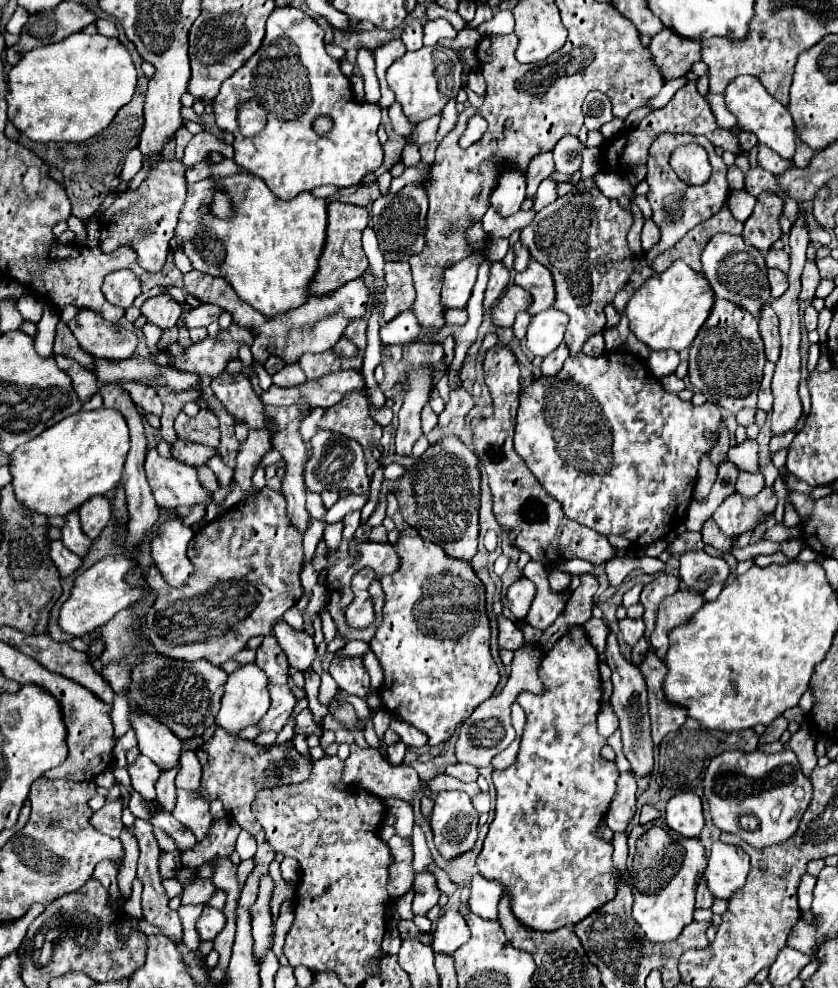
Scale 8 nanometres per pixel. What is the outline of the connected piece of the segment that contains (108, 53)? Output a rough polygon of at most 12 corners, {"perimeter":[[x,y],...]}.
{"perimeter":[[67,36],[7,74],[35,142],[83,142],[137,84],[117,38]]}

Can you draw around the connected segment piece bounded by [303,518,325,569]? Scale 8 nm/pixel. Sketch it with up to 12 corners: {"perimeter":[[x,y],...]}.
{"perimeter":[[311,518],[304,534],[303,569],[311,564],[325,523]]}

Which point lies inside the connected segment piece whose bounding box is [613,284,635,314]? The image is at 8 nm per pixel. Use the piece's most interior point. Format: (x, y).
(622, 296)

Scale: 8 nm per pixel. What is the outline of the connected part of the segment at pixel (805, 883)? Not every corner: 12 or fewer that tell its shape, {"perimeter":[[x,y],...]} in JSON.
{"perimeter":[[803,874],[797,898],[799,908],[807,912],[811,908],[815,878]]}

